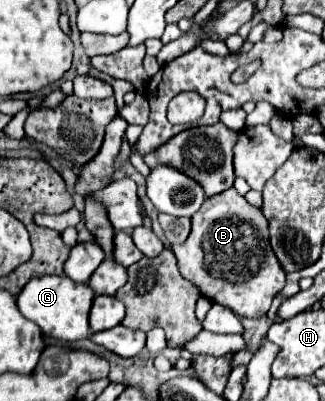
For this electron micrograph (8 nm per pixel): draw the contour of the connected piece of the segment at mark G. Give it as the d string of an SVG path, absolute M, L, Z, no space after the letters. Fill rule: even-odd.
M44 275L36 277L26 283L22 293L16 297L20 313L34 321L46 337L74 343L80 339L86 339L90 335L88 327L88 311L94 299L94 291L86 287L84 283L74 283L66 275Z

